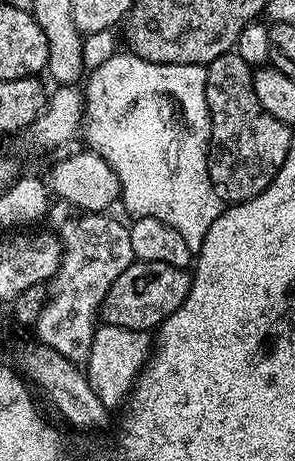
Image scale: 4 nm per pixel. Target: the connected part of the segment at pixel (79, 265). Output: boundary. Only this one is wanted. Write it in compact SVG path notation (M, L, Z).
M80 214L77 220L68 220L58 229L58 236L63 243L63 256L56 275L50 280L51 292L40 316L34 323L36 336L43 347L62 354L67 360L87 361L92 339L98 327L100 307L118 274L126 270L134 259L130 246L129 225L119 224L112 214Z

